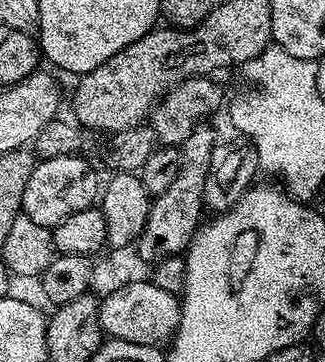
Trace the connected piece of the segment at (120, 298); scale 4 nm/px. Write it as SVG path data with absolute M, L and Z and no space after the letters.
M153 280L128 283L116 288L111 294L101 299L98 308L98 319L102 325L103 335L120 340L128 340L132 344L148 344L162 346L173 338L178 325L182 308L175 295L164 292Z

